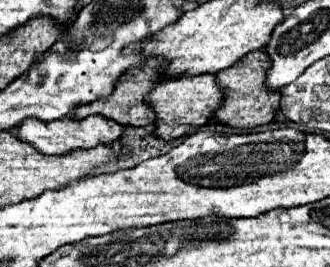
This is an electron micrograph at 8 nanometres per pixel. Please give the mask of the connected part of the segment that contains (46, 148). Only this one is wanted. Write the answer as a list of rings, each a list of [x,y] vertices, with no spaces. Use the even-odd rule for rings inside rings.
[[[96,114],[96,116],[86,116],[84,120],[66,116],[66,118],[60,118],[54,122],[28,118],[16,126],[16,132],[18,132],[20,140],[30,142],[34,148],[38,148],[44,154],[66,154],[76,148],[94,148],[98,144],[112,144],[122,134],[122,126],[114,120],[106,120],[102,114]]]

